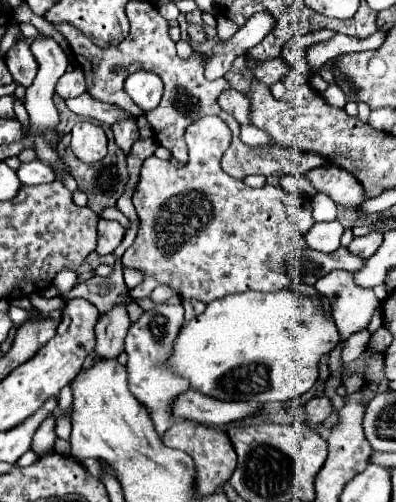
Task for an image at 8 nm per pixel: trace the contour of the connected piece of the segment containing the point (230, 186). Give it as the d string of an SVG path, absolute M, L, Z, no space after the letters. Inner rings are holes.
M206 116L186 130L190 160L186 168L176 168L168 160L150 156L140 170L138 190L132 198L140 218L140 230L134 244L122 256L122 268L142 270L154 276L158 284L168 286L180 300L200 300L204 304L246 290L274 292L290 286L286 274L286 254L306 248L306 232L312 228L312 206L280 186L250 188L242 180L228 176L222 166L222 154L232 140L230 128L218 116Z

